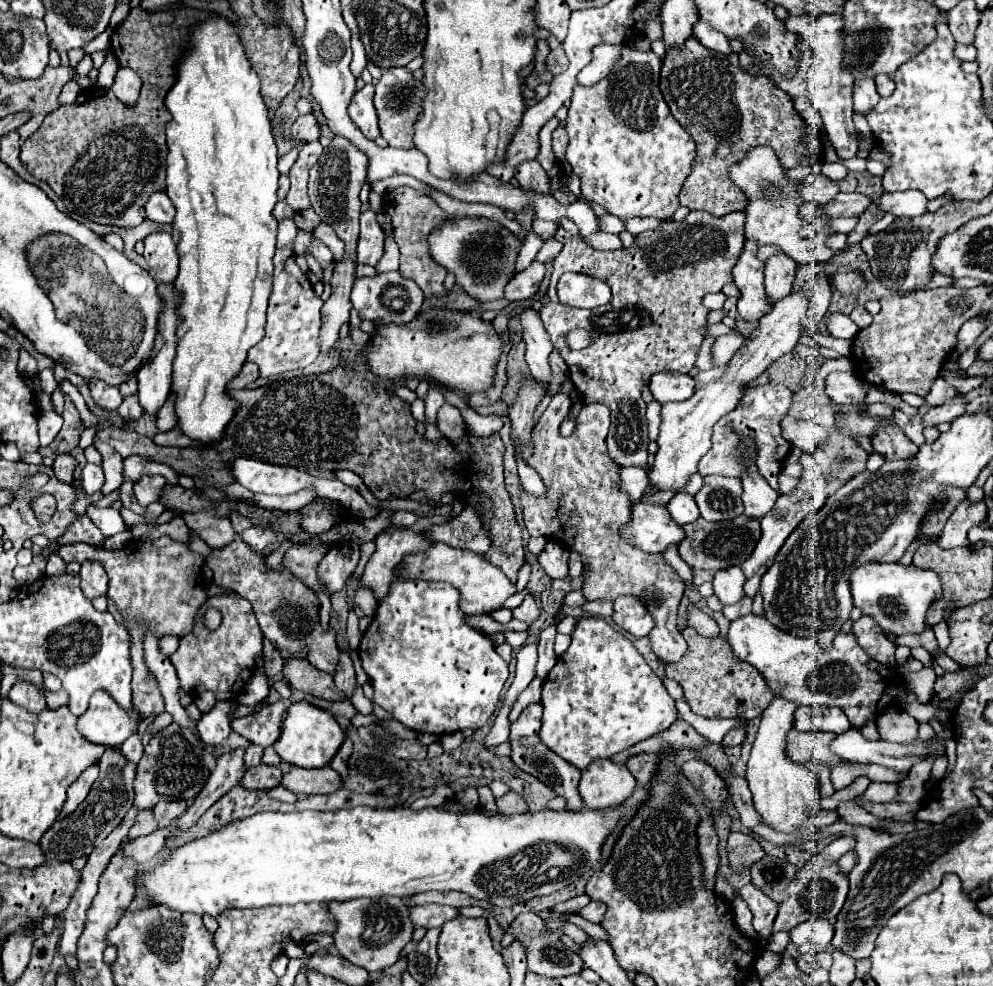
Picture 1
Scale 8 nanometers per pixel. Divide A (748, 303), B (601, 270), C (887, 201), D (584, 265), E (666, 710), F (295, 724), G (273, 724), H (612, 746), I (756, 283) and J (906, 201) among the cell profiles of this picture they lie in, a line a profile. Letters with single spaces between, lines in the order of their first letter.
A I
B D
C J
E H
F
G

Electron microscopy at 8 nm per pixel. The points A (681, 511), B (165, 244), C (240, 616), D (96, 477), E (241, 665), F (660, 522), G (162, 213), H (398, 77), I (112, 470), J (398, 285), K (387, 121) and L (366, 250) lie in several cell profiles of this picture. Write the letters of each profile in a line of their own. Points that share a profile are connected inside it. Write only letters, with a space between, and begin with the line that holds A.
A
B
C E
D
F
G
H K
I
J
L

